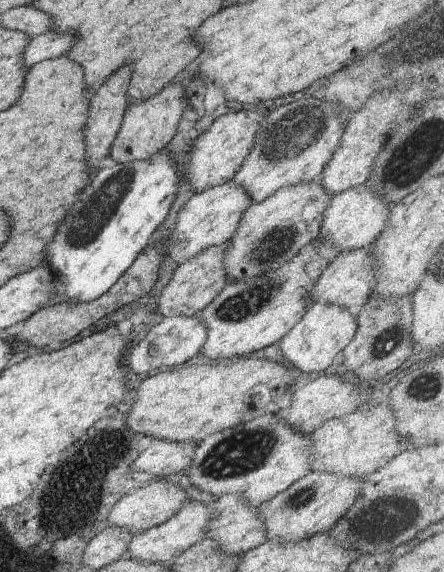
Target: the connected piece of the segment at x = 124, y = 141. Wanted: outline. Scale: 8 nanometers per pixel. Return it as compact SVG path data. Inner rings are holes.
M170 82L158 94L128 105L122 126L112 143L110 158L114 162L126 164L126 162L148 160L154 154L161 152L178 132L178 124L182 119L183 110L188 106L188 100L186 86Z

